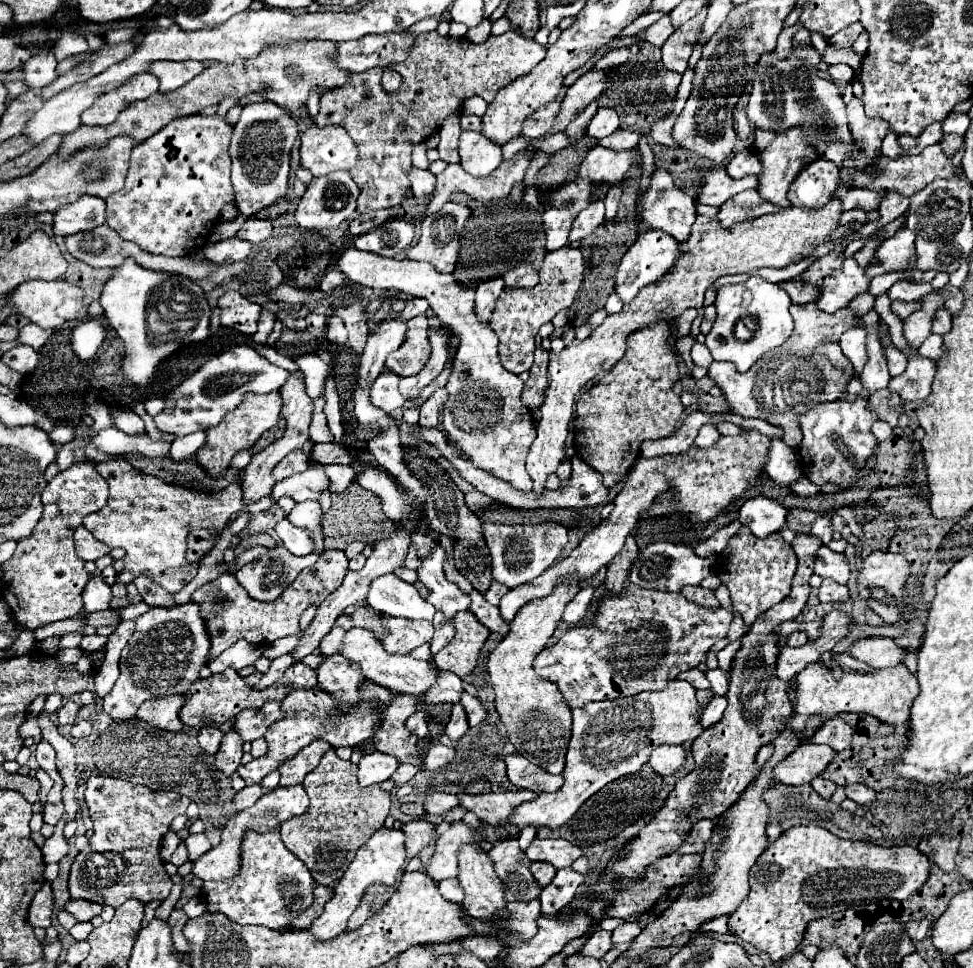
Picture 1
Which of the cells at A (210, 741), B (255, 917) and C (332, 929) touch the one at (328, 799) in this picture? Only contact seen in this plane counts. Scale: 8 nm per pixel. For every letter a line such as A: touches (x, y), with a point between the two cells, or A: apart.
A: apart
B: touches (297, 857)
C: touches (358, 850)

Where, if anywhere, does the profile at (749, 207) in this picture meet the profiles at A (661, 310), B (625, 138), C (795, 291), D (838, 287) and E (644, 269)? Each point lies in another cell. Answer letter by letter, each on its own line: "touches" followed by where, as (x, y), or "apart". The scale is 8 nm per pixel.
A: touches (744, 221)
B: apart
C: apart
D: apart
E: apart

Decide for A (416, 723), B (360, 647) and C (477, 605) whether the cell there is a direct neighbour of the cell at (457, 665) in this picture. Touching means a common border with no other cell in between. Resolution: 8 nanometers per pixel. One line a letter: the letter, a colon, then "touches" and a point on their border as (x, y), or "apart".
A: apart
B: touches (435, 665)
C: touches (479, 621)

